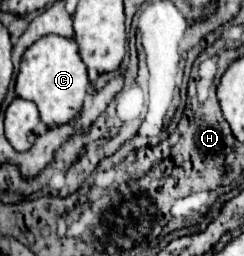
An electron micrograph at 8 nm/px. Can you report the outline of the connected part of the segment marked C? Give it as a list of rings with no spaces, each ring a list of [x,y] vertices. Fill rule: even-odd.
[[[44,36],[24,52],[20,74],[16,78],[16,94],[24,100],[36,102],[40,110],[40,118],[46,126],[66,124],[78,116],[84,106],[84,98],[90,86],[88,68],[80,58],[76,40],[68,40],[62,36]]]

